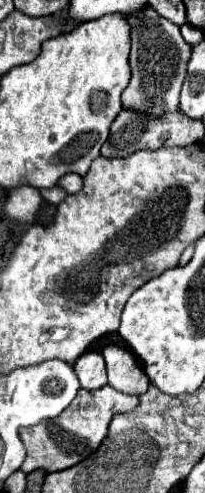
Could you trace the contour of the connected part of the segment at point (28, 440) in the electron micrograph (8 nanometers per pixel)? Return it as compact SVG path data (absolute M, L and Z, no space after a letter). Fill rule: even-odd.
M109 384L99 390L91 390L91 392L79 390L79 394L73 398L71 406L67 406L67 410L63 410L63 414L59 414L59 418L39 422L31 428L19 430L19 438L27 450L21 470L25 474L39 470L39 468L45 472L57 472L57 470L65 470L65 468L79 464L81 460L85 460L89 454L93 454L99 448L101 440L107 436L111 418L117 412L133 410L137 406L137 402L139 400L135 396L127 396L127 394L111 388Z

